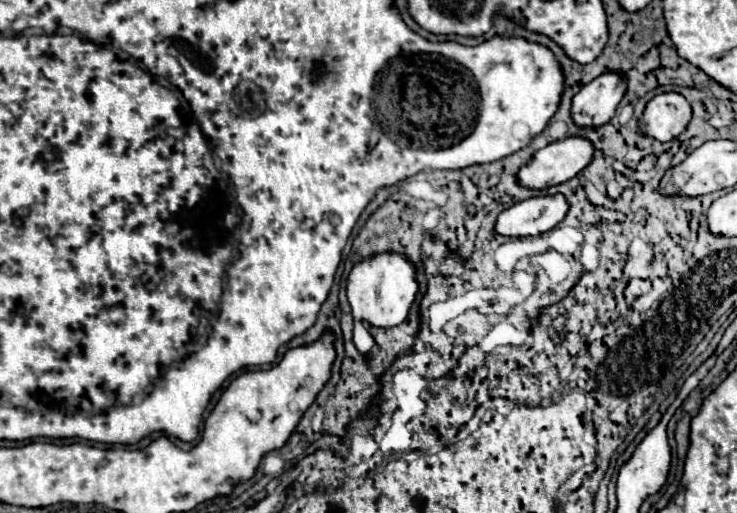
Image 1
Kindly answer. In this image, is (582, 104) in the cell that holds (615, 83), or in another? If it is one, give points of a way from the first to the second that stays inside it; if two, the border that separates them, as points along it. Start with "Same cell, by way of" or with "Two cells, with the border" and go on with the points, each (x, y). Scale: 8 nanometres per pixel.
Same cell, by way of (601, 104)

